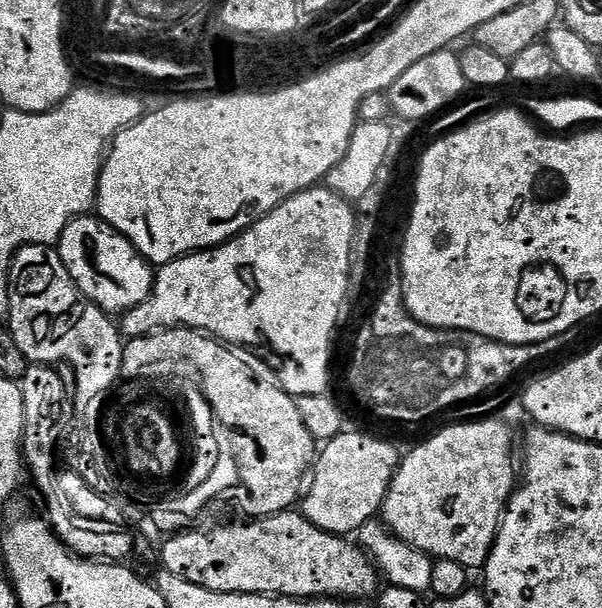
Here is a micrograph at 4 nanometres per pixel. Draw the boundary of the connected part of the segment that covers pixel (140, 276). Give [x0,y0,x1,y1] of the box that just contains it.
[58,215,153,315]

